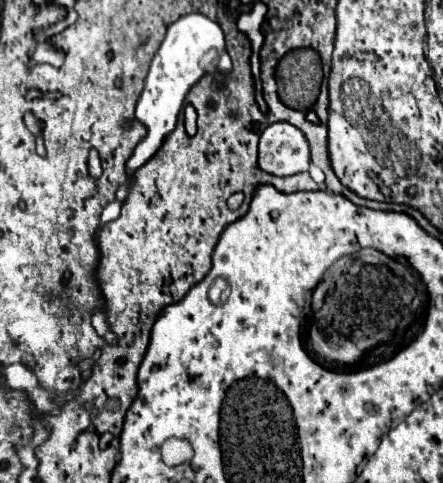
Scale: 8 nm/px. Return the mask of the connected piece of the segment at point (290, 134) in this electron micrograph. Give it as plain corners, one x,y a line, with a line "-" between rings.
288,122
266,126
260,136
258,166
274,176
292,176
310,166
310,148
306,136

